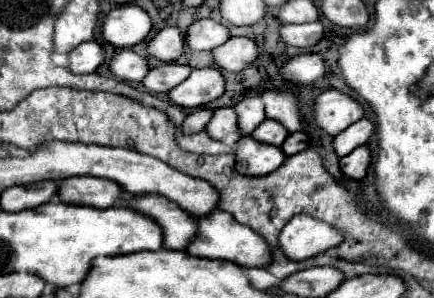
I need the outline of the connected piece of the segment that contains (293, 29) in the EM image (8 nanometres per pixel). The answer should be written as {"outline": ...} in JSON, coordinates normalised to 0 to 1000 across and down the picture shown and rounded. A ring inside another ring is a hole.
{"outline":[[[737,70],[645,91],[645,124],[668,158],[719,158],[742,131],[742,117],[747,117],[747,84]]]}

